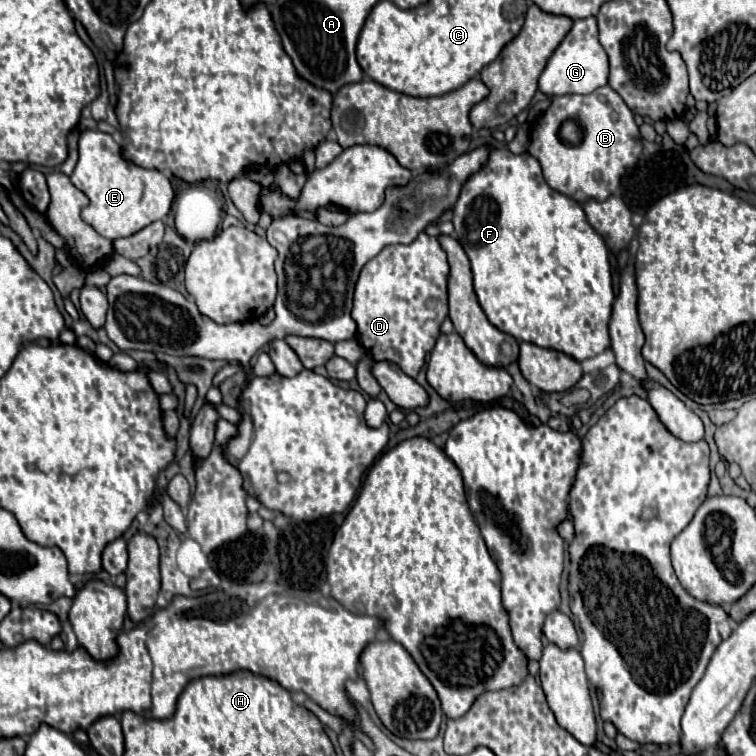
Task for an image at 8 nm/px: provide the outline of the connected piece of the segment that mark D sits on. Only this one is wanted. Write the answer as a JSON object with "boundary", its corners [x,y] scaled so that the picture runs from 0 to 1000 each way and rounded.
{"boundary":[[[554,308],[541,324],[512,324],[499,340],[483,348],[475,361],[467,393],[467,422],[472,425],[472,446],[493,475],[525,480],[541,499],[552,499],[562,480],[562,470],[575,459],[581,433],[591,419],[591,364],[594,348],[589,332],[575,313]]]}

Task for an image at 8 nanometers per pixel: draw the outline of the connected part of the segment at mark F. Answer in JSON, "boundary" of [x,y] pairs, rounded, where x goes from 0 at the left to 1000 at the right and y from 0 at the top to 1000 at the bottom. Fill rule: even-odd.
{"boundary":[[[652,197],[644,216],[615,239],[599,274],[599,298],[599,313],[612,324],[623,345],[634,403],[657,435],[684,451],[742,464],[761,478],[787,472],[806,459],[803,430],[813,396],[806,329],[795,311],[779,300],[769,271],[724,245],[708,208],[700,202],[679,205],[673,197]]]}

